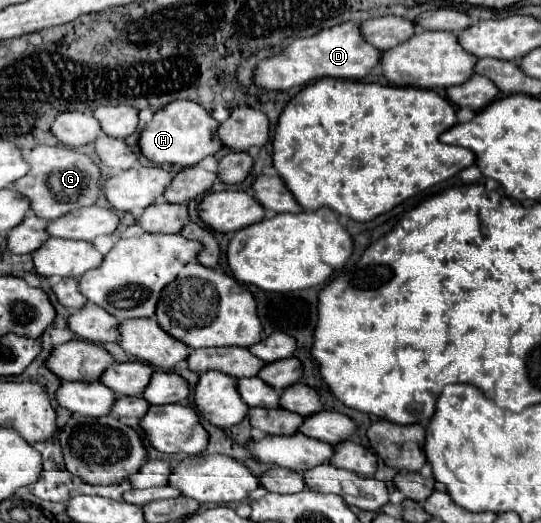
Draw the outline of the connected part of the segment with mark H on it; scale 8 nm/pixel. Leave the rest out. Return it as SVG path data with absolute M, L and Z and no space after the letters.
M173 101L157 111L151 123L147 123L147 127L141 131L139 151L155 165L191 167L197 165L203 157L215 155L221 149L217 127L219 123L201 105L193 101Z

